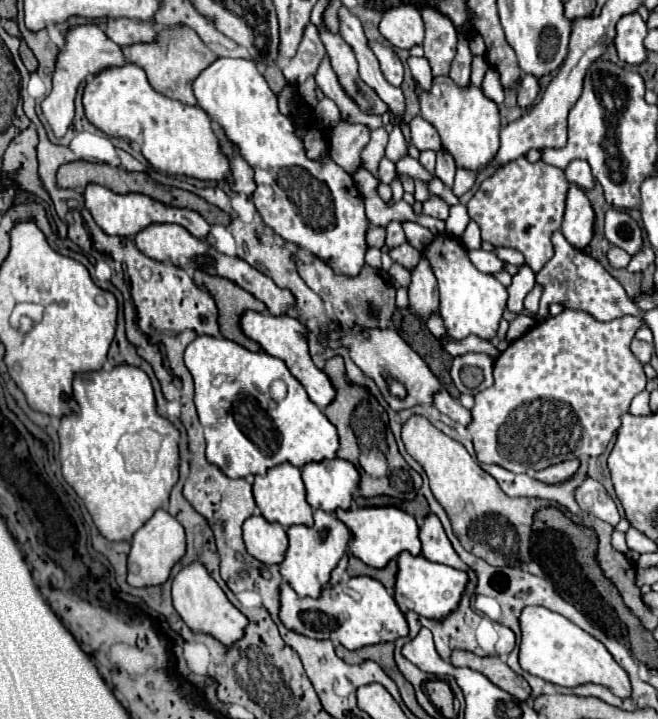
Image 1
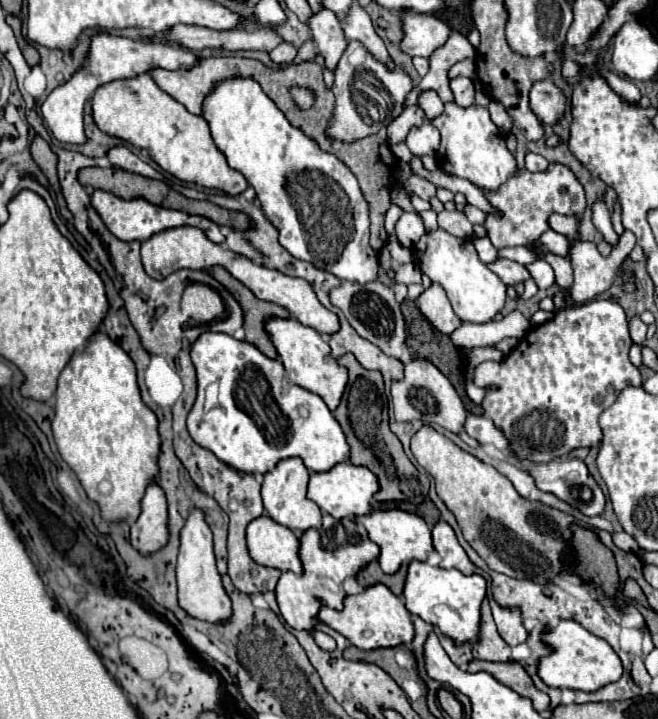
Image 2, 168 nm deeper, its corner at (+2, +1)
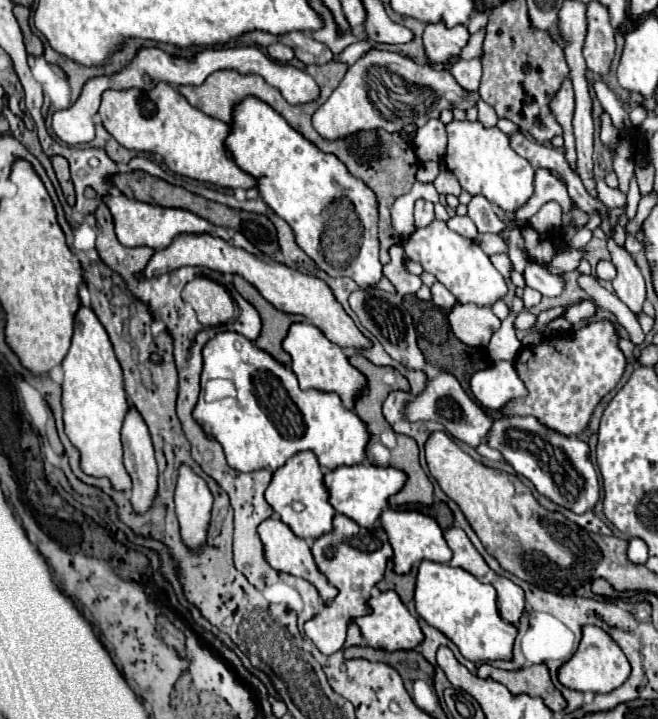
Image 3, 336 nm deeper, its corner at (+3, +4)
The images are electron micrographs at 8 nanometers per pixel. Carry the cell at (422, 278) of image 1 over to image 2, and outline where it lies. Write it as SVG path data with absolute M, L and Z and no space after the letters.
M431 285L423 291L423 295L417 299L417 305L421 313L445 335L451 335L457 327L463 325L463 321L453 313L453 307L445 295L445 289L441 285Z

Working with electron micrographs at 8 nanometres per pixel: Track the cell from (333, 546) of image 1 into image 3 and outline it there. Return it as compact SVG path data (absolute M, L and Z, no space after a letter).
M336 514L334 530L314 540L312 556L316 560L318 570L326 576L326 580L338 588L338 596L334 598L334 602L322 606L322 610L304 624L304 634L316 644L316 648L322 654L334 654L344 646L346 626L350 624L350 620L370 612L366 604L370 598L370 590L382 578L386 562L388 558L392 558L392 548L388 544L386 532L380 526L360 528L354 520Z

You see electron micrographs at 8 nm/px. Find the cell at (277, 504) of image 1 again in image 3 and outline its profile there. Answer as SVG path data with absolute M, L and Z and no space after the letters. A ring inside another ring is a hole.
M298 452L284 466L280 466L272 474L272 482L266 488L264 498L274 508L274 512L280 516L280 520L286 526L290 526L292 532L300 538L314 540L314 538L332 530L334 508L328 504L328 492L322 484L322 470L320 470L320 464L312 452ZM294 502L300 502L304 506L304 510L296 512L292 508Z

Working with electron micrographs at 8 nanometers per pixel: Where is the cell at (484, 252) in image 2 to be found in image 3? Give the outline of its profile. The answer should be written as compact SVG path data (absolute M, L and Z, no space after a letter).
M492 254L490 256L490 262L494 264L494 268L504 276L504 278L510 278L510 260L508 260L508 254Z

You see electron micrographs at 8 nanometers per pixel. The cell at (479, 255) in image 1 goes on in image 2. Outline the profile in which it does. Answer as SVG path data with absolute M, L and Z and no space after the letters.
M499 259L499 261L495 261L495 265L489 265L489 269L493 273L497 273L505 285L525 283L531 277L529 271L525 269L525 265L519 265L519 263L509 261L509 259Z

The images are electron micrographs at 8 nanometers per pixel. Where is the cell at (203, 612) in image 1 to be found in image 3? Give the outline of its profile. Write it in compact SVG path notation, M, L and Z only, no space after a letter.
M180 466L176 484L176 516L184 546L200 550L206 546L206 530L210 526L212 494L206 482L188 466Z

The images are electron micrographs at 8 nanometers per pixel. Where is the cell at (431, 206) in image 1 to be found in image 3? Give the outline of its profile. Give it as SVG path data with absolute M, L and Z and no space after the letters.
M454 216L446 224L448 224L450 230L458 232L460 236L466 236L466 238L472 238L472 240L478 236L478 230L476 230L474 222L468 216Z

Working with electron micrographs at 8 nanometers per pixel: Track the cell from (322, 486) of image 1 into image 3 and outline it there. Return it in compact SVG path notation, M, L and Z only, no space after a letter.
M360 462L354 466L338 466L324 474L324 486L328 490L330 504L336 512L348 516L350 520L358 522L362 528L372 528L374 522L380 518L382 508L388 504L388 496L396 494L406 482L406 474L390 468L390 466L374 466L370 462Z

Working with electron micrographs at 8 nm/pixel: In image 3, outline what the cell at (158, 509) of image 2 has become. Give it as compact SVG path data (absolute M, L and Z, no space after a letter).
M134 406L128 410L122 426L122 444L124 466L132 476L134 484L130 502L136 514L144 514L146 510L150 510L154 494L158 492L158 468L148 428Z

